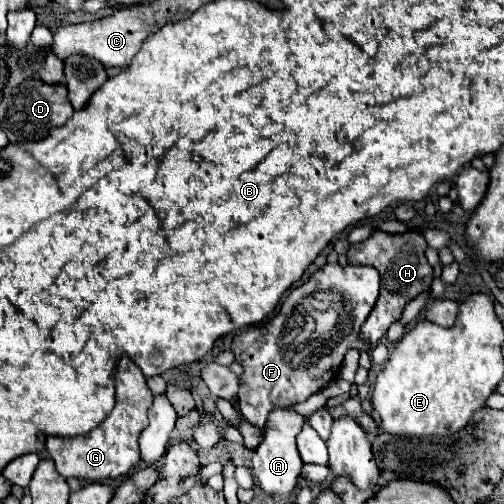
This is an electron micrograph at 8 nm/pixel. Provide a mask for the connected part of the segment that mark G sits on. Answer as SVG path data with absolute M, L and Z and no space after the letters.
M128 356L120 358L114 378L116 378L116 406L100 426L96 426L92 432L84 436L74 436L74 438L46 436L46 450L56 462L56 470L64 478L74 476L84 482L100 482L100 480L124 476L140 464L138 438L144 426L148 426L146 412L152 404L152 392L146 386L144 374Z

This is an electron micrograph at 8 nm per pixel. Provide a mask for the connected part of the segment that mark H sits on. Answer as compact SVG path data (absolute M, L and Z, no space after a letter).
M374 230L372 236L360 244L350 246L348 264L370 264L380 272L380 298L370 312L368 320L360 328L360 340L376 346L388 332L390 324L402 316L404 306L416 298L422 290L430 288L432 268L428 260L424 260L424 236L416 230L408 230L404 234L390 234L384 230Z

